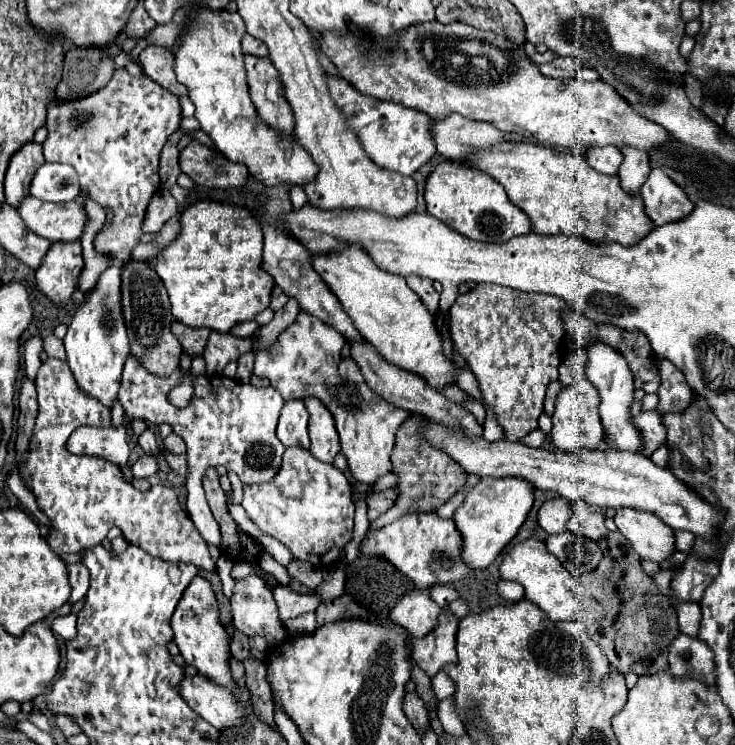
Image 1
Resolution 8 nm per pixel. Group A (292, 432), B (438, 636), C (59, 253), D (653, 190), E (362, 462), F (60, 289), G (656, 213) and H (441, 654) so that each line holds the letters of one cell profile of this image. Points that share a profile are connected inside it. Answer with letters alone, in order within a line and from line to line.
A
B H
C F
D G
E

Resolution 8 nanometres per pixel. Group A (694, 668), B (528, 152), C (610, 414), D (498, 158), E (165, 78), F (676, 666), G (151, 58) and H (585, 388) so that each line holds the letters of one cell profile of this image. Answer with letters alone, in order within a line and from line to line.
A F
B D
C
E G
H

